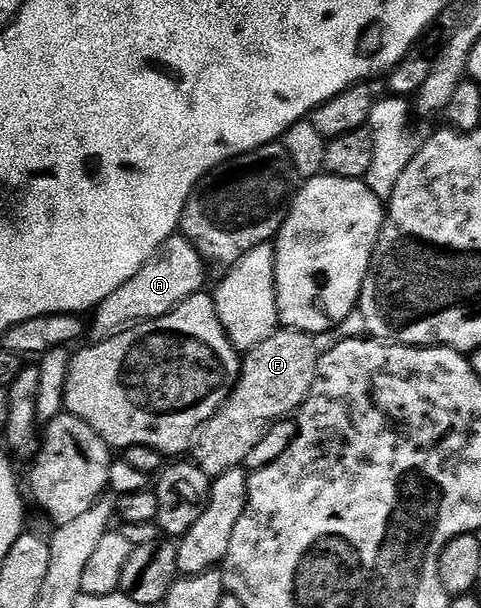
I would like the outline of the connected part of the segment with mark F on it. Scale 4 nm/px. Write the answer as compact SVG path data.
M275 331L264 343L249 350L242 362L242 373L238 376L236 387L230 393L230 398L223 403L220 411L212 415L200 426L194 437L192 446L193 464L200 471L204 471L211 479L224 475L224 471L232 471L245 466L248 455L252 455L252 447L268 435L270 428L278 421L285 421L301 409L306 396L312 391L316 379L316 367L320 356L320 349L314 346L315 338L309 333L297 331Z

